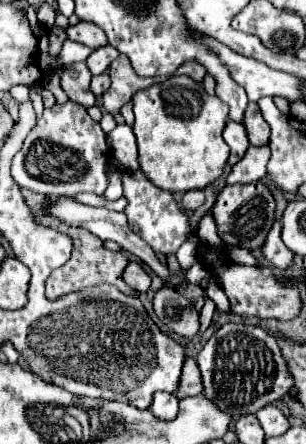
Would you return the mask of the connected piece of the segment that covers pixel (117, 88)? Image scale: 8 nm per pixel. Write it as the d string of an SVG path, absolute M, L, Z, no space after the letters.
M119 56L111 66L109 66L109 76L111 76L111 88L103 94L103 106L109 114L119 114L121 106L127 104L135 92L149 88L155 78L141 78L133 72L127 56Z

